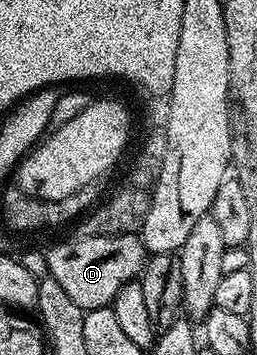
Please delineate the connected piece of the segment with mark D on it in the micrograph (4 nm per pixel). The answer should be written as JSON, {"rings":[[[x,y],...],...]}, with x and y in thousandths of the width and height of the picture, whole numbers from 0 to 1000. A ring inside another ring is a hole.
{"rings":[[[525,656],[506,662],[284,668],[284,673],[253,676],[249,685],[214,685],[198,699],[183,696],[175,710],[187,777],[218,786],[237,811],[253,814],[257,831],[272,834],[272,845],[307,859],[323,879],[432,865],[459,820],[553,766],[564,732],[580,718],[572,699],[556,693],[553,670]]]}

